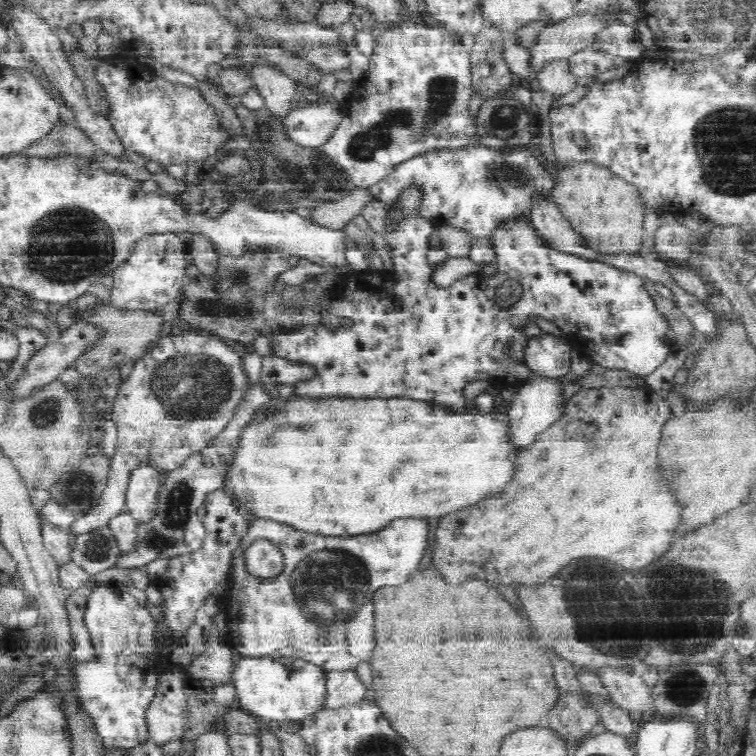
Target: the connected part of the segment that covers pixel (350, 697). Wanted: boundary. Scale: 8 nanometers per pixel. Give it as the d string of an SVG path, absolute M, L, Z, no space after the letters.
M330 672L324 679L324 694L321 706L322 710L338 709L347 705L354 705L365 701L366 687L362 684L355 672Z

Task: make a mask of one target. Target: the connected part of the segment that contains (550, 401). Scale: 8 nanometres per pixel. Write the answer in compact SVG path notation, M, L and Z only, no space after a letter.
M531 376L522 385L515 387L514 398L510 403L504 403L506 412L506 435L512 447L520 449L537 440L538 434L545 431L554 420L562 414L564 402L561 401L563 385L556 378Z

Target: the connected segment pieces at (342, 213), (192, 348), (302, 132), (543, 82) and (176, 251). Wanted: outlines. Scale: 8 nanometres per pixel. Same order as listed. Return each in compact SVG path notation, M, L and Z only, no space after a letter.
M352 187L346 198L341 198L338 202L326 202L314 210L307 212L312 221L320 223L330 228L345 228L345 226L362 215L361 209L370 198L370 192L367 189Z
M186 332L183 335L167 335L165 337L159 336L150 346L150 348L146 350L139 359L133 362L132 371L130 374L128 374L126 380L122 381L117 387L118 391L112 407L111 420L114 422L117 432L116 448L114 455L109 458L110 464L105 488L98 502L88 511L80 514L80 516L78 516L73 522L70 529L73 531L73 533L75 533L75 535L80 534L80 532L86 532L88 530L98 528L98 526L108 525L113 518L116 518L117 516L120 516L122 513L126 512L126 495L129 487L129 480L134 471L138 470L144 465L156 467L158 470L164 472L178 468L178 466L182 466L184 460L190 456L190 453L196 452L196 450L202 450L202 448L206 448L207 445L213 440L214 436L226 428L226 425L229 423L232 416L232 412L234 412L234 408L236 408L236 404L238 404L244 392L246 392L246 389L251 384L245 369L245 364L243 363L243 357L244 355L243 352L240 351L240 348L232 343L225 342L216 336L209 336L206 333Z
M322 100L318 104L303 101L282 119L282 129L286 140L294 139L300 146L314 148L332 136L343 116L336 100Z
M567 58L546 60L539 70L539 85L553 95L565 95L576 88L576 77L570 73Z
M176 232L154 233L136 240L130 256L112 272L114 286L108 294L109 305L123 311L159 312L181 294L188 281L186 251L185 236Z

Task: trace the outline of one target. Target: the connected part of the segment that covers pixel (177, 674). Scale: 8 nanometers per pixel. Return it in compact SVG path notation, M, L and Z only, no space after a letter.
M168 668L156 679L156 695L152 698L145 713L146 729L148 738L152 738L156 744L163 746L170 740L180 739L186 728L186 721L189 716L185 687L189 679L186 671Z

